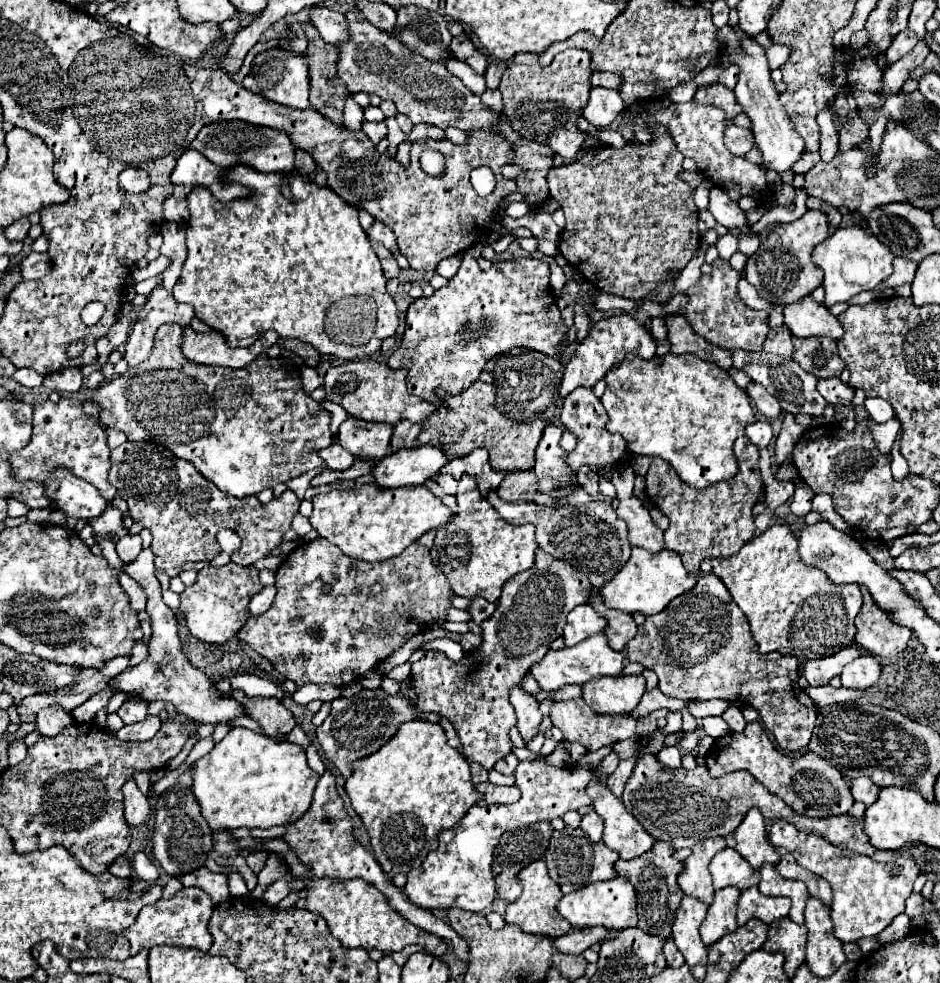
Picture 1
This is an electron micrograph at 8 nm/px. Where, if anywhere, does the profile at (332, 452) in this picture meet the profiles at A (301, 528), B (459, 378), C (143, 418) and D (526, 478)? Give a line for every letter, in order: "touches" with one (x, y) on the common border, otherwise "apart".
A: apart
B: apart
C: touches (323, 447)
D: apart

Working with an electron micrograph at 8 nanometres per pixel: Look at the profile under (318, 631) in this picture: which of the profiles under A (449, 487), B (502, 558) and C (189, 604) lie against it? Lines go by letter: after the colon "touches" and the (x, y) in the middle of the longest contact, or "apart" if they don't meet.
A: apart
B: touches (441, 572)
C: touches (243, 625)

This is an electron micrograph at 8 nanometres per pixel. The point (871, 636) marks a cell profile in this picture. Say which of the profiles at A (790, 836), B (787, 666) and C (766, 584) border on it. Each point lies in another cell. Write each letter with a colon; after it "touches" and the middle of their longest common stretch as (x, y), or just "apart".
A: apart
B: apart
C: touches (857, 615)

